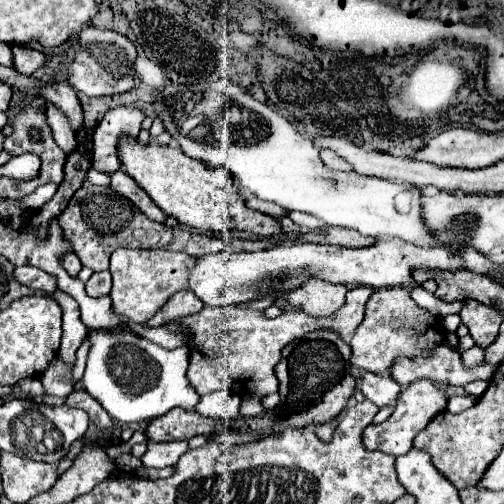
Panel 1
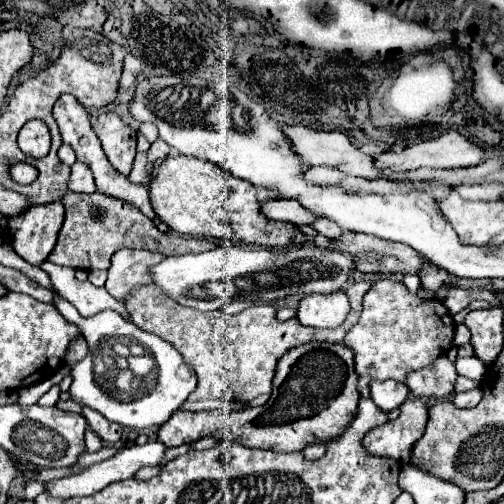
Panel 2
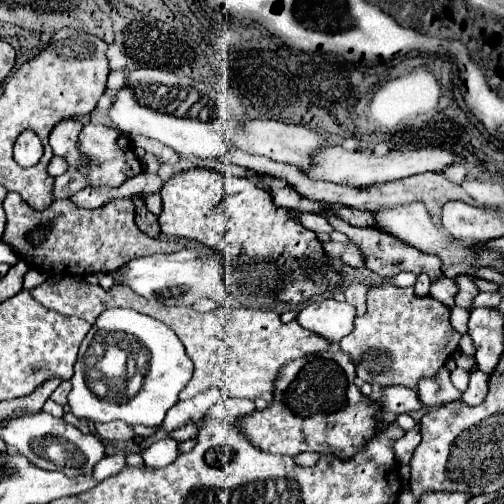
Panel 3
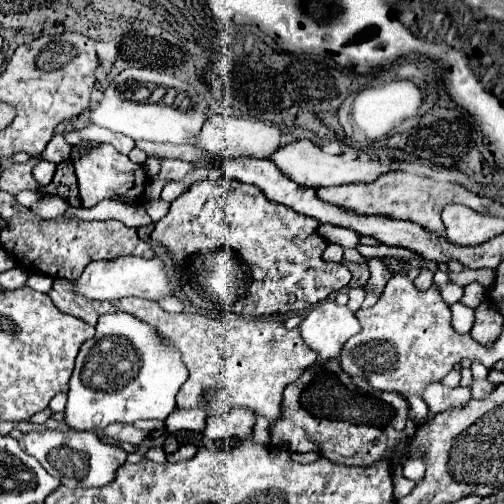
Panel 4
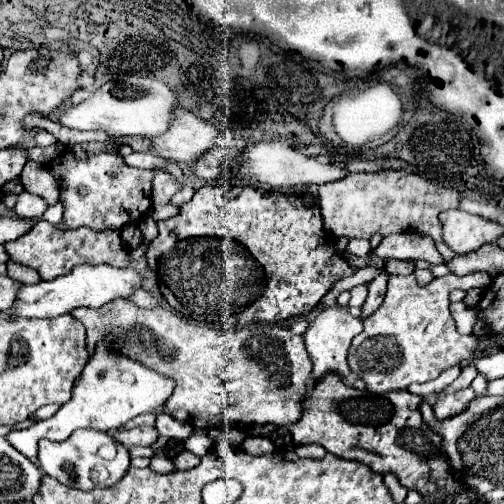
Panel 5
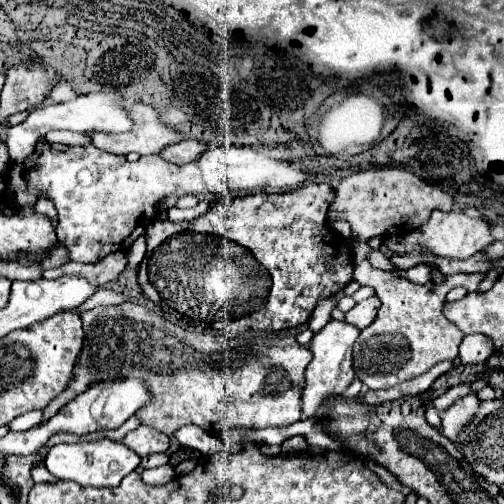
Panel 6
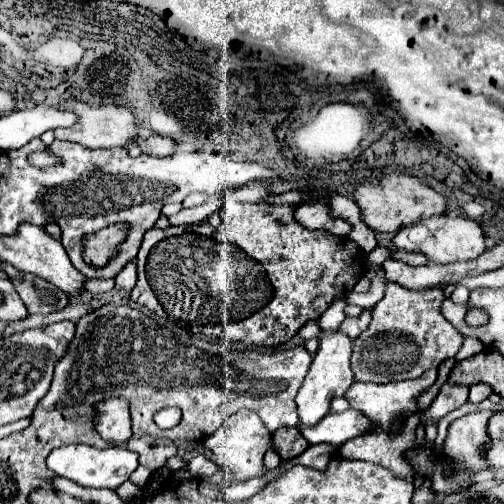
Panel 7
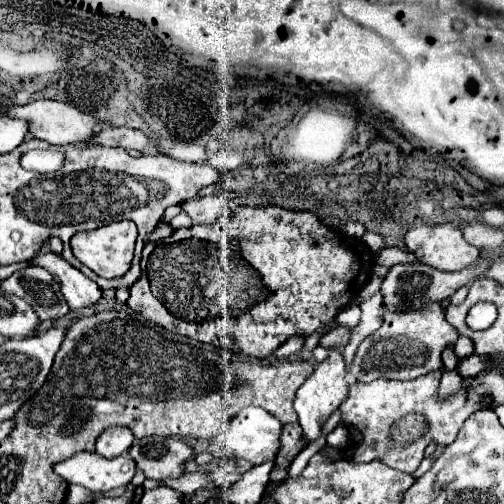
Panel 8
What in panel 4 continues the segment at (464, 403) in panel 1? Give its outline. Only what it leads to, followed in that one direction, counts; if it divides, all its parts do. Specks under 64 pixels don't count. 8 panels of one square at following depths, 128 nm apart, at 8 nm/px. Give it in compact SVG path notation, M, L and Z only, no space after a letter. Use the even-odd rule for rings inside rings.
M474 380L474 382L470 384L470 390L472 390L472 398L474 398L474 400L486 398L494 388L496 388L496 384L492 384L492 382L488 382L488 380Z

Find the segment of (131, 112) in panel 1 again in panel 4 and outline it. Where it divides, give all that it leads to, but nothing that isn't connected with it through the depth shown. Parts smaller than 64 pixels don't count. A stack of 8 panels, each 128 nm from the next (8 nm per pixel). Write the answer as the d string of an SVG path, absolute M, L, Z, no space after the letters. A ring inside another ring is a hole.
M78 142L74 148L78 150L78 158L74 158L74 168L76 168L76 178L78 178L78 190L80 190L80 200L84 208L92 208L104 198L114 198L114 196L126 196L128 200L136 200L144 194L144 186L148 182L146 172L140 164L134 164L126 154L118 152L112 144L94 144L92 142Z

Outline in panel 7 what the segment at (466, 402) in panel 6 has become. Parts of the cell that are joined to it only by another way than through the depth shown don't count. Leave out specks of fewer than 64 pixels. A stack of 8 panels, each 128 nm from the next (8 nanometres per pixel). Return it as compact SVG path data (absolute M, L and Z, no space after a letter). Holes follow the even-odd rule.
M478 410L454 420L448 426L444 452L448 452L452 460L458 460L458 464L464 464L464 468L472 472L476 472L478 468L486 468L482 454L484 454L484 446L488 444L488 436L484 428L488 416L492 416L490 410Z

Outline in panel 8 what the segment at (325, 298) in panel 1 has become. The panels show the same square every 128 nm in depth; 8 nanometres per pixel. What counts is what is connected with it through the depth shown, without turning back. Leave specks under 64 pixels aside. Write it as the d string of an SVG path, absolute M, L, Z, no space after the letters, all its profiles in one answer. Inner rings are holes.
M330 348L328 352L330 352L328 358L316 366L312 376L300 386L296 400L294 400L294 410L298 414L298 422L308 440L314 440L322 434L322 424L348 396L348 382L344 380L346 378L346 362L342 356L342 348Z

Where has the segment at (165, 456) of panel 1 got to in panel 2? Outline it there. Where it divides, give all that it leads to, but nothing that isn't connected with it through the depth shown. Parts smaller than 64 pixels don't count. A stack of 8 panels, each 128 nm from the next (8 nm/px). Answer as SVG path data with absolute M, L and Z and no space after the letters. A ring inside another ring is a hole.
M148 442L144 446L126 446L122 448L114 458L110 460L104 460L100 464L94 464L90 468L86 468L84 472L76 474L76 476L68 476L68 478L60 478L60 480L54 480L48 484L48 492L52 496L58 496L58 498L74 498L74 496L90 496L102 488L106 488L108 484L112 482L120 482L120 480L126 480L126 478L132 478L142 466L160 466L162 460L164 460L164 454L166 454L166 446L162 442Z

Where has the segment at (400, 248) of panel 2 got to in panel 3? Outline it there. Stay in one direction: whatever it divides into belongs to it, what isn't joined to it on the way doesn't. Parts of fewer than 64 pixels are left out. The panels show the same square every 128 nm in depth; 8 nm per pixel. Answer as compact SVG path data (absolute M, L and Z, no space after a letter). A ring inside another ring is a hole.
M324 242L322 244L324 252L334 256L334 258L340 258L344 260L344 264L352 266L352 268L362 268L366 262L364 262L364 252L354 244L354 242L346 242L346 244L340 244L340 242Z

